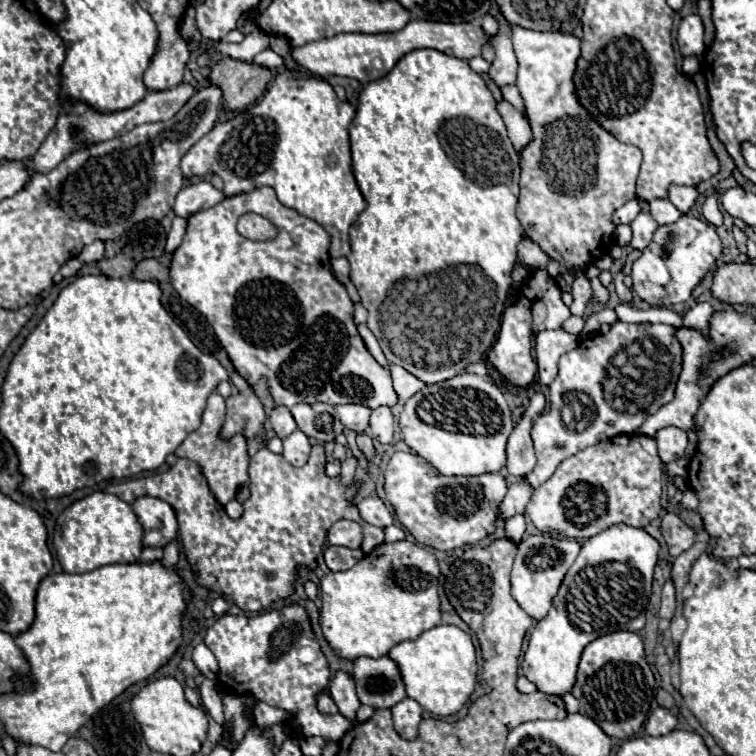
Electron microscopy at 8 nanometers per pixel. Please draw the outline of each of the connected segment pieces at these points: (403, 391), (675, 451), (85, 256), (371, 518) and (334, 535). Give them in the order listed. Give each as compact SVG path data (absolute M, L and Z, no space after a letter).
M390 366L392 372L392 382L394 382L394 392L398 394L400 402L406 402L410 396L414 396L418 390L424 388L420 380L416 380L410 372L404 372L404 368Z
M662 428L654 440L658 442L658 454L664 464L686 458L686 448L688 448L688 434L680 428Z
M96 240L96 244L86 246L86 248L78 254L78 260L84 262L84 264L90 264L90 262L98 262L102 256L104 256L104 242L98 242L98 240Z
M378 496L364 498L358 504L358 510L360 510L360 516L362 516L364 522L368 522L372 526L378 526L378 528L388 528L394 522L392 514L388 512L388 508L384 506L384 502Z
M338 520L328 532L330 544L346 546L346 548L360 548L362 544L362 524L354 520Z

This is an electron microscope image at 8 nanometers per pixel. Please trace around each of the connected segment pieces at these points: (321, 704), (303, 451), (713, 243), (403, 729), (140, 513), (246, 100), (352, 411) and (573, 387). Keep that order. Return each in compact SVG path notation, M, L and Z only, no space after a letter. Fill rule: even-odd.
M322 692L318 698L318 710L322 714L338 714L338 708L334 704L334 700L328 696L328 692Z
M300 430L292 432L288 438L284 438L284 452L282 456L292 464L292 466L302 466L308 460L310 454L310 442L308 436Z
M682 214L678 222L658 226L652 242L642 250L640 258L632 264L634 290L650 306L672 306L686 302L700 280L716 266L722 256L722 242L714 228L692 214Z
M404 698L392 708L392 718L394 718L394 728L400 736L414 738L418 732L418 724L422 720L422 706L412 698Z
M142 496L132 504L132 508L144 526L144 546L166 546L176 538L176 514L168 502Z
M232 58L218 60L210 68L210 76L208 76L210 84L222 90L224 108L232 112L242 112L258 98L262 98L270 78L272 74L268 68L246 64Z
M342 404L336 406L336 412L342 420L342 424L354 432L364 432L368 428L368 418L370 418L370 408L362 404Z
M616 322L606 334L596 334L582 340L578 348L560 358L558 376L550 384L550 404L532 424L532 440L538 464L530 474L524 476L532 486L544 484L560 466L560 462L574 456L576 452L618 434L634 434L648 416L658 412L660 406L668 404L674 398L674 386L680 374L680 344L676 344L676 338L672 336L674 330L676 328L666 324ZM576 392L584 392L592 398L596 414L586 414L586 408L576 398Z

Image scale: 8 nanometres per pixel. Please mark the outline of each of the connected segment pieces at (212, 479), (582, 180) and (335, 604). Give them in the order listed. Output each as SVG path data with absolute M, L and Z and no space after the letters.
M212 392L208 396L208 404L200 428L194 430L176 450L178 458L190 458L202 468L208 486L220 504L228 504L230 500L234 500L238 488L248 484L248 454L246 454L244 436L234 436L228 444L218 442L218 430L220 430L220 420L224 420L224 408L226 408L224 398L218 392Z
M524 28L512 30L514 52L518 58L518 80L516 86L526 106L526 118L532 128L532 142L520 154L520 204L518 220L524 226L524 232L534 240L550 260L562 264L572 276L572 314L584 316L586 306L592 298L590 280L580 274L590 262L598 256L604 256L614 246L612 214L626 204L630 198L636 198L636 180L642 164L642 152L636 146L620 142L608 130L604 130L594 116L580 104L574 86L576 60L580 58L580 40L576 36L564 36L560 32L532 32Z
M400 540L394 544L382 544L366 554L356 566L344 572L326 574L322 584L322 612L320 624L328 644L342 658L380 658L386 656L396 644L420 638L422 632L440 624L440 596L438 596L438 576L440 566L432 550L418 546L410 540Z

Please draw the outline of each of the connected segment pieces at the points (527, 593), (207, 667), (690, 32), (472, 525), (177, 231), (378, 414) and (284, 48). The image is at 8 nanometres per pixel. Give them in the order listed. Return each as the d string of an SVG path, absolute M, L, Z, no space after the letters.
M550 534L530 536L518 544L518 554L512 568L512 596L528 616L532 616L534 620L542 620L550 612L552 598L556 596L568 568L580 554L580 548L582 542L574 538L562 540L562 536L558 538Z
M198 644L194 648L192 660L196 664L196 668L206 676L206 678L216 678L218 676L218 662L214 658L214 654L206 648L206 644Z
M696 14L684 16L678 26L678 46L680 54L686 56L702 56L704 52L704 26Z
M396 452L386 468L386 498L396 510L398 520L408 528L416 542L436 550L472 546L484 536L492 536L498 524L498 508L508 492L502 474L480 476L442 476L424 458L410 452Z
M176 216L172 221L170 231L167 233L165 250L173 253L182 243L182 238L186 232L187 219Z
M384 406L384 408L372 410L370 430L372 430L372 436L374 436L380 444L390 444L390 442L392 442L392 434L394 434L394 416L392 416L390 408Z
M270 36L270 48L280 54L282 58L286 58L290 54L290 44L288 40L284 40L284 36Z

